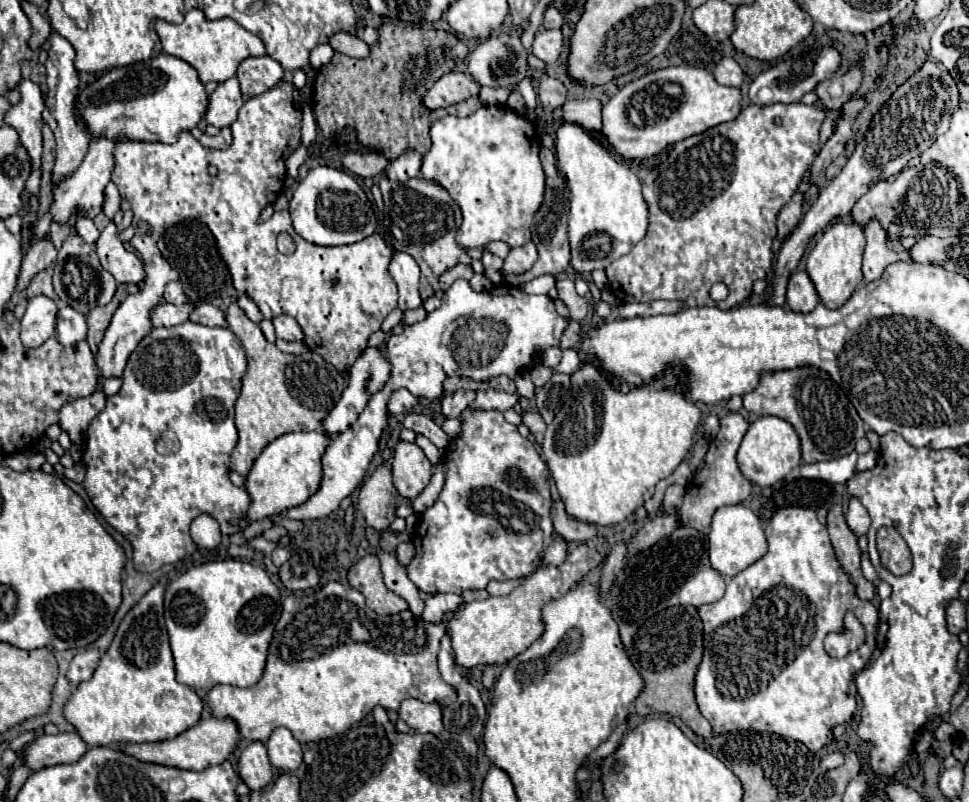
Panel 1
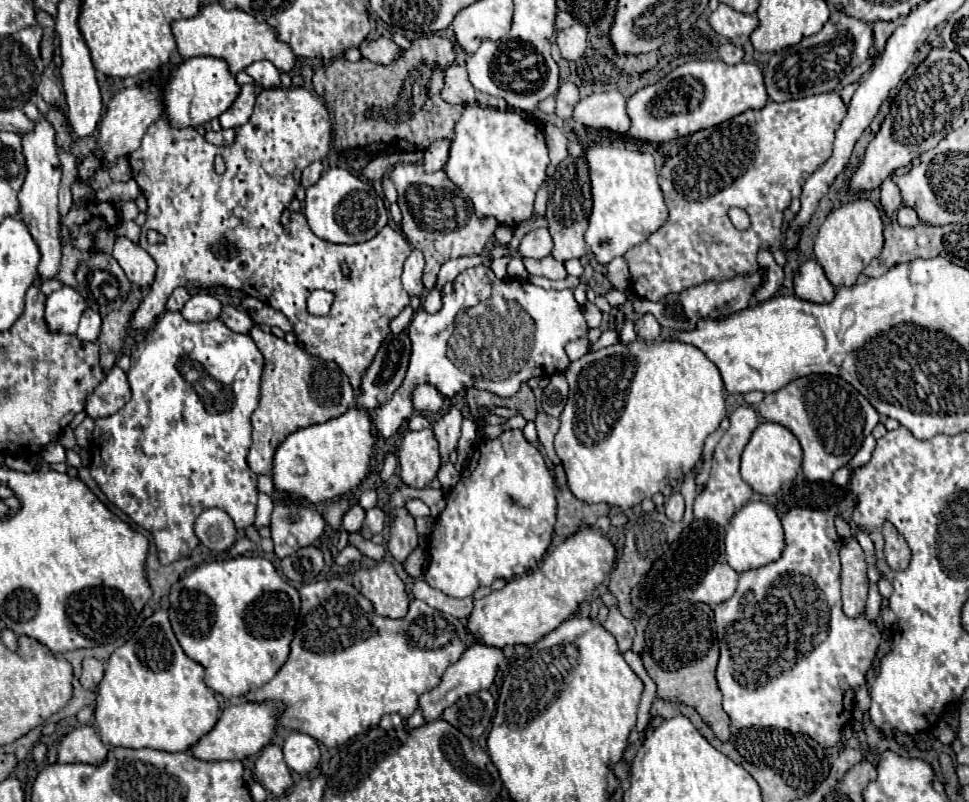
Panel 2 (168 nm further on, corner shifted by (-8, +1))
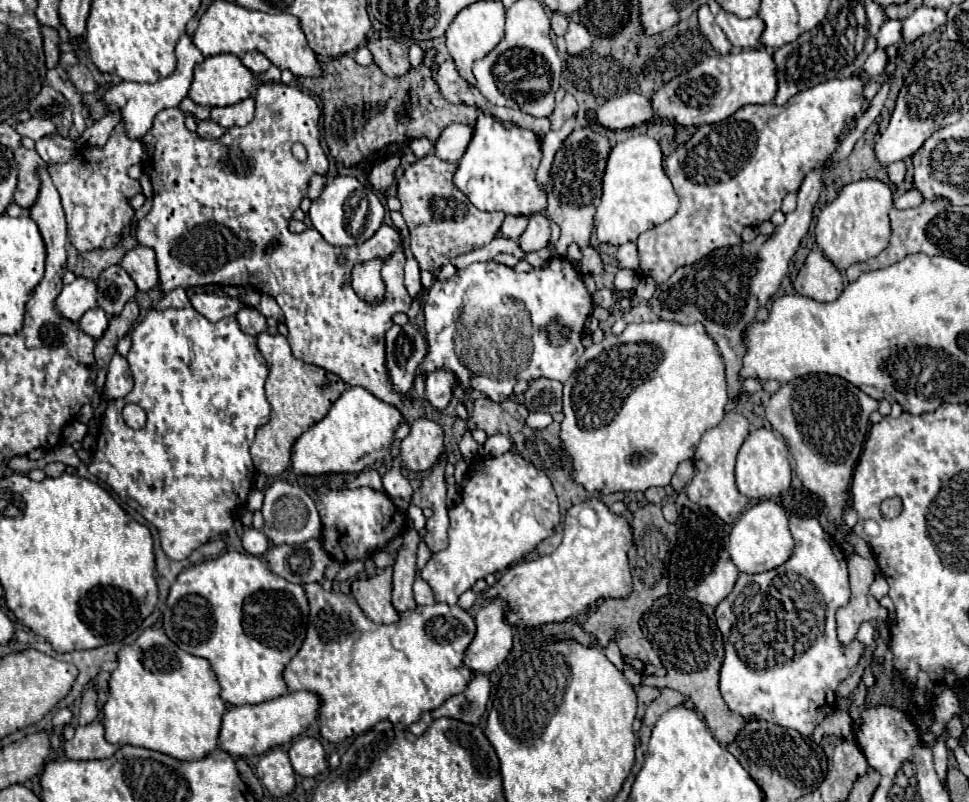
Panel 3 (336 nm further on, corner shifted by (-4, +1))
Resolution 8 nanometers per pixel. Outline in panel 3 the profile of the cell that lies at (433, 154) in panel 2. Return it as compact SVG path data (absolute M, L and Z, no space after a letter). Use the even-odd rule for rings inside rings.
M464 123L448 125L436 141L436 157L456 163L464 155L464 149L468 149L470 139L472 139L470 125Z

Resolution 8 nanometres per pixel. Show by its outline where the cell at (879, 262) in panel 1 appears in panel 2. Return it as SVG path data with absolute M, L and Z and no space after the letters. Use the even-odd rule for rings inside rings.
M886 179L886 181L882 183L882 187L880 187L880 205L882 205L882 211L884 211L890 219L894 219L896 211L898 211L900 205L902 205L900 191L898 191L898 187L896 187L890 179Z

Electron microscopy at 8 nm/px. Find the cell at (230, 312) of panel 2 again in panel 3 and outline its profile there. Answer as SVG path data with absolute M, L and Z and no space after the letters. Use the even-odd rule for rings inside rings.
M252 307L240 309L240 313L236 317L238 317L238 323L240 323L240 329L248 335L260 335L268 327L266 317L258 309L252 309Z

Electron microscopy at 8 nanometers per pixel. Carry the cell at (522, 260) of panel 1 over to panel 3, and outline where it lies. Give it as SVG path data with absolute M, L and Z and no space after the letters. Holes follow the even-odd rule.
M534 213L528 221L526 231L520 235L520 247L524 253L540 251L550 239L550 219L544 213Z

